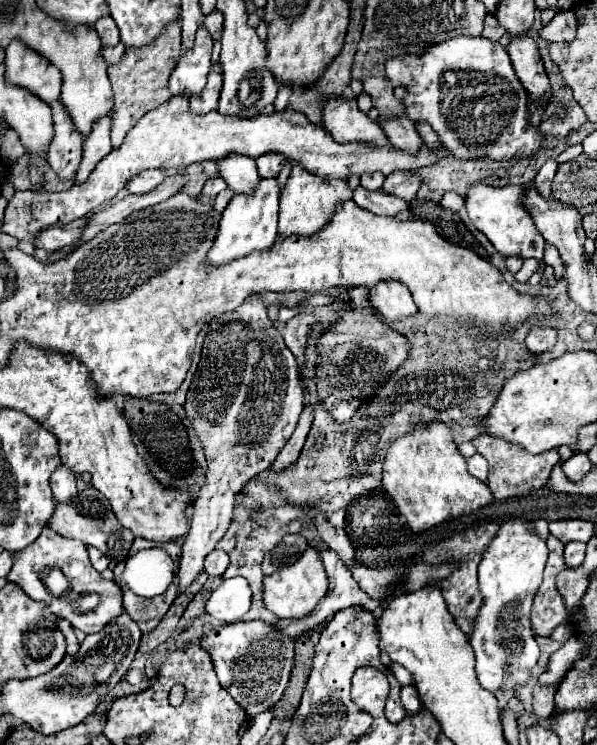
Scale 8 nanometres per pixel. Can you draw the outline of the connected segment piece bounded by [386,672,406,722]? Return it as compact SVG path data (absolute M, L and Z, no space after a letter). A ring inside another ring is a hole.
M388 672L388 682L390 682L390 696L388 696L388 700L386 700L386 718L390 720L390 722L400 722L404 716L406 716L406 710L404 710L404 706L402 706L402 702L400 702L400 698L398 698L398 688L400 688L400 684L398 684L398 680Z

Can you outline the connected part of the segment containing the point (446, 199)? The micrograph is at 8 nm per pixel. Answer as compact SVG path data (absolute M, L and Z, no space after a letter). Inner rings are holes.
M447 192L443 195L440 204L446 210L458 212L462 204L464 204L464 198L460 198L460 196L454 192Z

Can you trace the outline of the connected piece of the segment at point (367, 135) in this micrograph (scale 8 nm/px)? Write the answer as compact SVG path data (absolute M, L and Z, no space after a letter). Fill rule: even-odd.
M328 98L324 110L324 128L340 144L362 142L368 146L390 146L390 140L384 130L378 126L378 122L370 120L364 112L358 110L354 98Z

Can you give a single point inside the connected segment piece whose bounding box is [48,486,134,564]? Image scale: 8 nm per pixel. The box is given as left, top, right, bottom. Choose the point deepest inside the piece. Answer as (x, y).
(89, 518)

